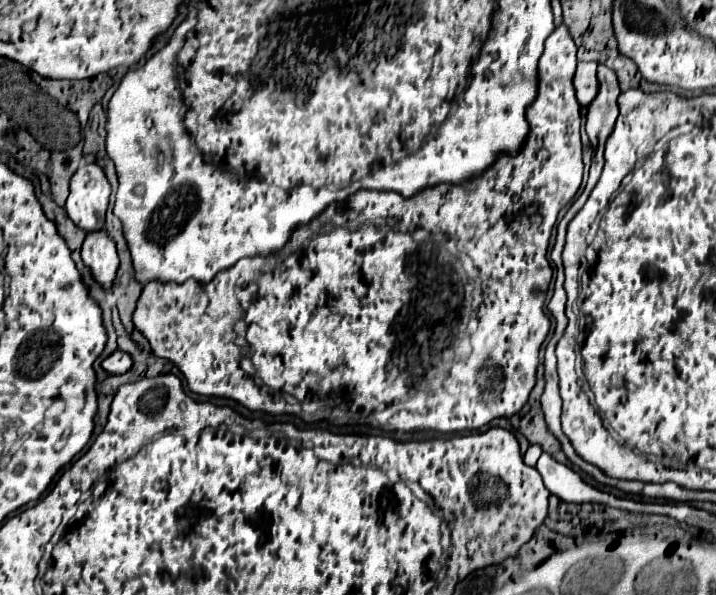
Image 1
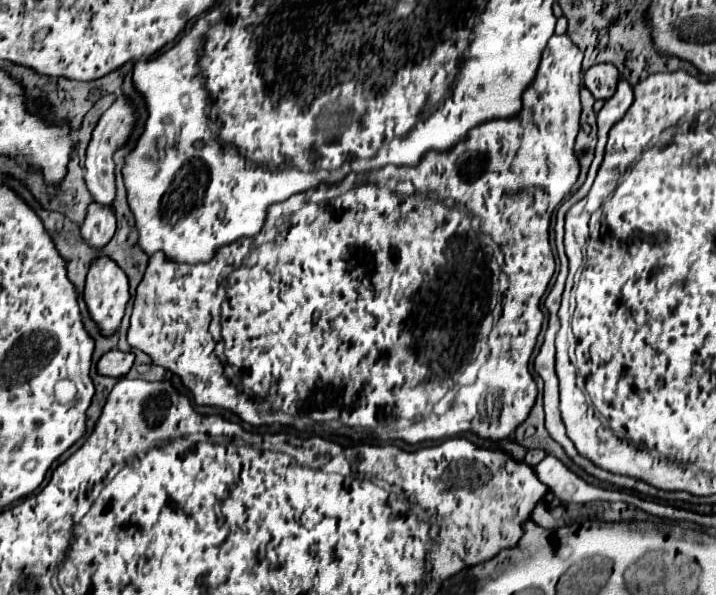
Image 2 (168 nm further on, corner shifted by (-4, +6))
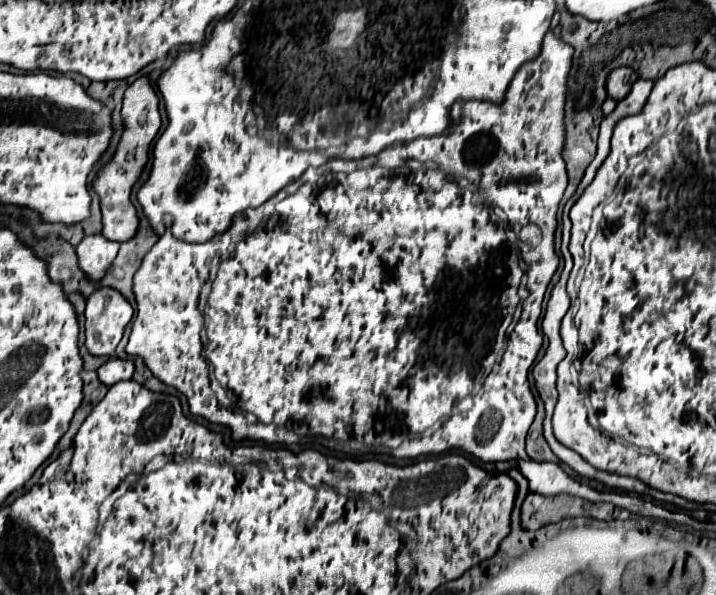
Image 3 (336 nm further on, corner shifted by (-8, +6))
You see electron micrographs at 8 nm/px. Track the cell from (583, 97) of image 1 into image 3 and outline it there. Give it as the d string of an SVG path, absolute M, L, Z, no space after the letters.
M616 68L612 70L612 74L608 76L606 82L606 90L608 96L614 100L622 100L628 96L628 90L632 88L632 84L638 80L638 74L632 68Z

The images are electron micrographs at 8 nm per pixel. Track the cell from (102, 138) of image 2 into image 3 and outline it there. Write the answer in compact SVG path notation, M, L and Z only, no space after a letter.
M140 76L136 82L132 82L128 86L128 90L124 94L122 116L126 122L126 130L118 144L118 150L116 150L114 158L106 166L102 166L102 170L98 172L98 176L94 180L94 190L98 192L100 202L102 202L102 222L104 222L102 236L108 240L120 242L120 244L128 242L128 238L136 236L140 220L136 216L136 208L130 202L130 192L148 162L150 144L162 126L162 118L158 112L158 96L152 88L148 76Z

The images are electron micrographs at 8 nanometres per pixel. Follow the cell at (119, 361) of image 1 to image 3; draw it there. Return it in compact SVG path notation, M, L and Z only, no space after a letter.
M108 360L104 366L98 368L98 378L104 386L114 386L120 380L130 380L134 372L134 362L132 360Z

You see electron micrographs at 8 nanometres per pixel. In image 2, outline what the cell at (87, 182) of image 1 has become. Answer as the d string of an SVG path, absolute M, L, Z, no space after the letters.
M96 202L88 204L88 216L80 226L82 238L94 248L102 248L110 242L116 230L116 218L112 206L96 206Z

